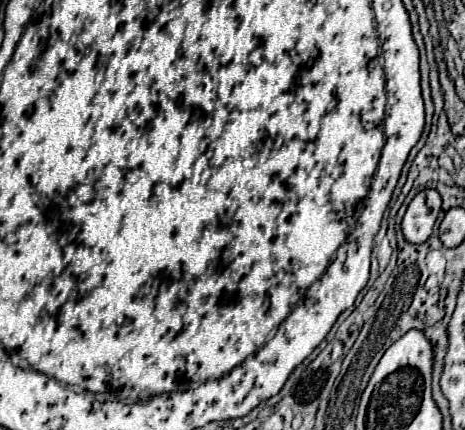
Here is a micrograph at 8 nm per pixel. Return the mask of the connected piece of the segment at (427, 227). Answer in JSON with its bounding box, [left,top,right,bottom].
[401,188,441,244]

